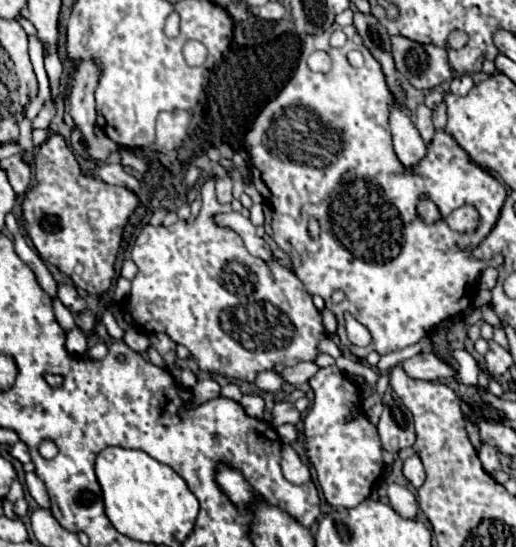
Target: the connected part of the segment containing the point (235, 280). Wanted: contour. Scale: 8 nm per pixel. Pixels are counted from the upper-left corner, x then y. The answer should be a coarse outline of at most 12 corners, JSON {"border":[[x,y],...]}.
{"border":[[212,222],[144,226],[126,310],[202,370],[318,356],[312,296]]}

